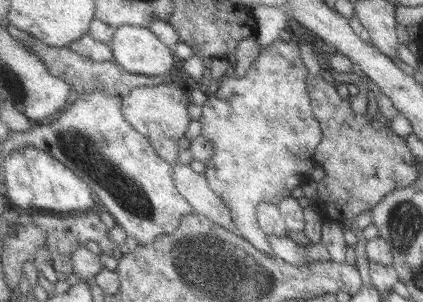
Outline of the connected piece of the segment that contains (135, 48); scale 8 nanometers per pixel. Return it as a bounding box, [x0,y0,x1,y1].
[110,27,174,77]

